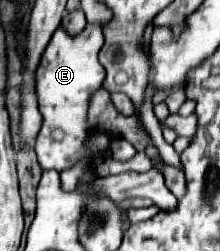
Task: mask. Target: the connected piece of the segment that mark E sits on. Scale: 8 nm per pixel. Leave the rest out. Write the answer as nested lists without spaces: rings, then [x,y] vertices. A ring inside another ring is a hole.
[[[87,24],[85,30],[77,36],[67,36],[63,28],[57,28],[39,60],[35,72],[35,90],[43,124],[37,134],[35,152],[43,170],[61,172],[85,158],[85,142],[89,138],[89,132],[93,132],[93,128],[89,128],[87,124],[89,100],[105,80],[105,68],[97,60],[101,44],[103,32],[97,24]],[[53,130],[63,130],[63,138],[53,138]]]

